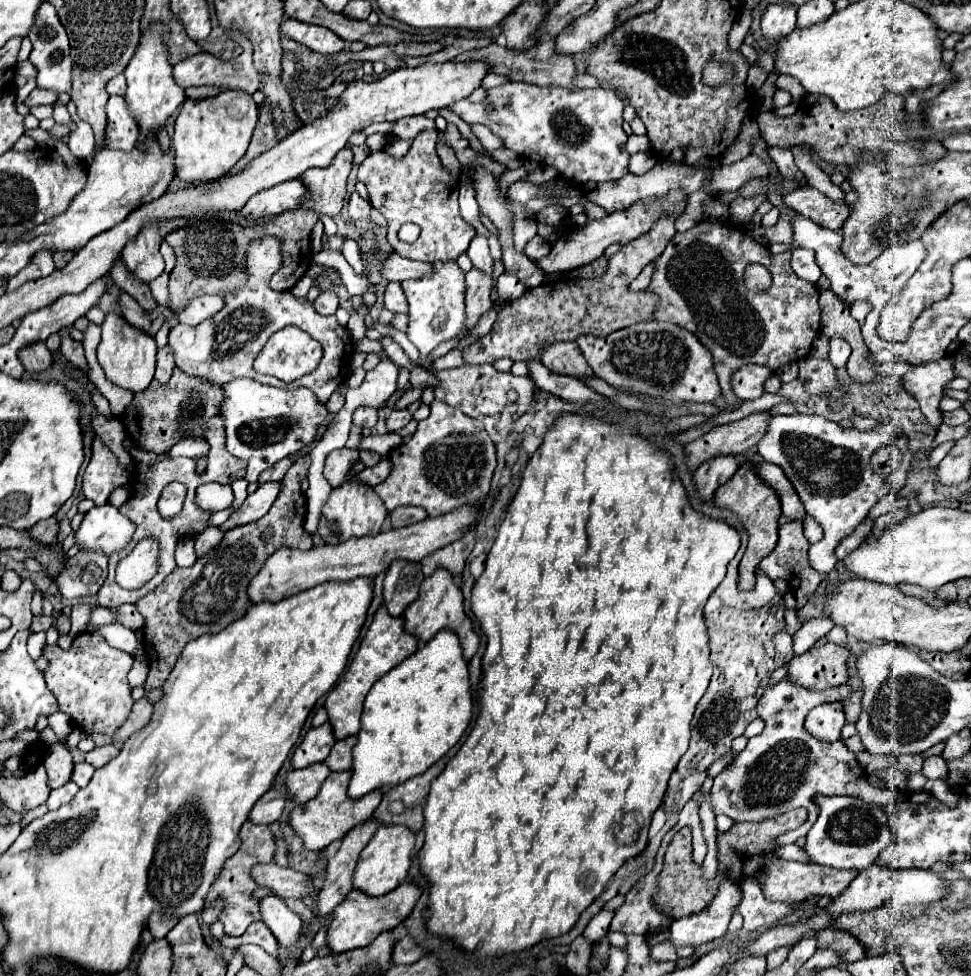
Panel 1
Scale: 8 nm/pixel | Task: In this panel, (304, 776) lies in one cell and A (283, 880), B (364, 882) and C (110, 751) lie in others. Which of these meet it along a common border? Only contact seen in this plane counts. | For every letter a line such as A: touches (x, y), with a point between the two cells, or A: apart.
A: apart
B: apart
C: apart

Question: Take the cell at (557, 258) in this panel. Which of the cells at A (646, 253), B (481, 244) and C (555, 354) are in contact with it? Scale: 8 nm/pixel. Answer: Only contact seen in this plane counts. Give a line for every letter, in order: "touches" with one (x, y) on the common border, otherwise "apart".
A: touches (651, 227)
B: apart
C: apart

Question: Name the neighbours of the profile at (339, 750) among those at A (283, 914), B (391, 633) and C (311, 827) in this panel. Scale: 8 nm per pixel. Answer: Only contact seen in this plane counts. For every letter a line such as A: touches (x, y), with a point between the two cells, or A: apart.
A: apart
B: touches (346, 737)
C: touches (340, 771)

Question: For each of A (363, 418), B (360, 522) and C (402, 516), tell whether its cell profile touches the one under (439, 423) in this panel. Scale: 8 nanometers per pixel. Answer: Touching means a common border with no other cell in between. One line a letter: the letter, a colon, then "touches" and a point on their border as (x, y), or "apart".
A: apart
B: touches (381, 500)
C: touches (412, 505)

